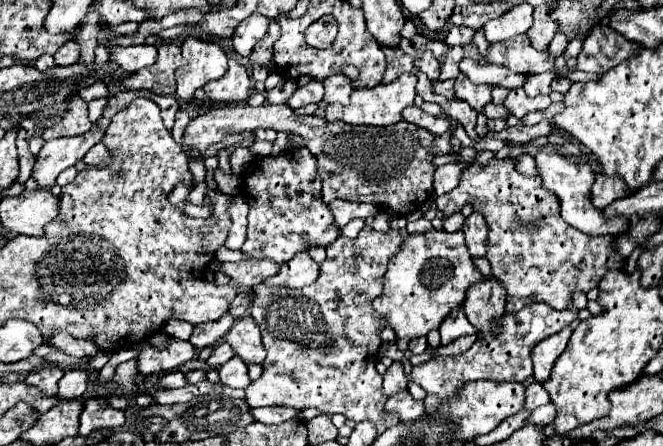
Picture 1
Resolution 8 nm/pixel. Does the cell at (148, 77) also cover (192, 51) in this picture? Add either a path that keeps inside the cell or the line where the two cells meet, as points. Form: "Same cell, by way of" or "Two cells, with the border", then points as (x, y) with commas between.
Two cells, with the border (174, 95), (176, 90), (175, 72), (186, 64), (181, 54), (179, 42)

